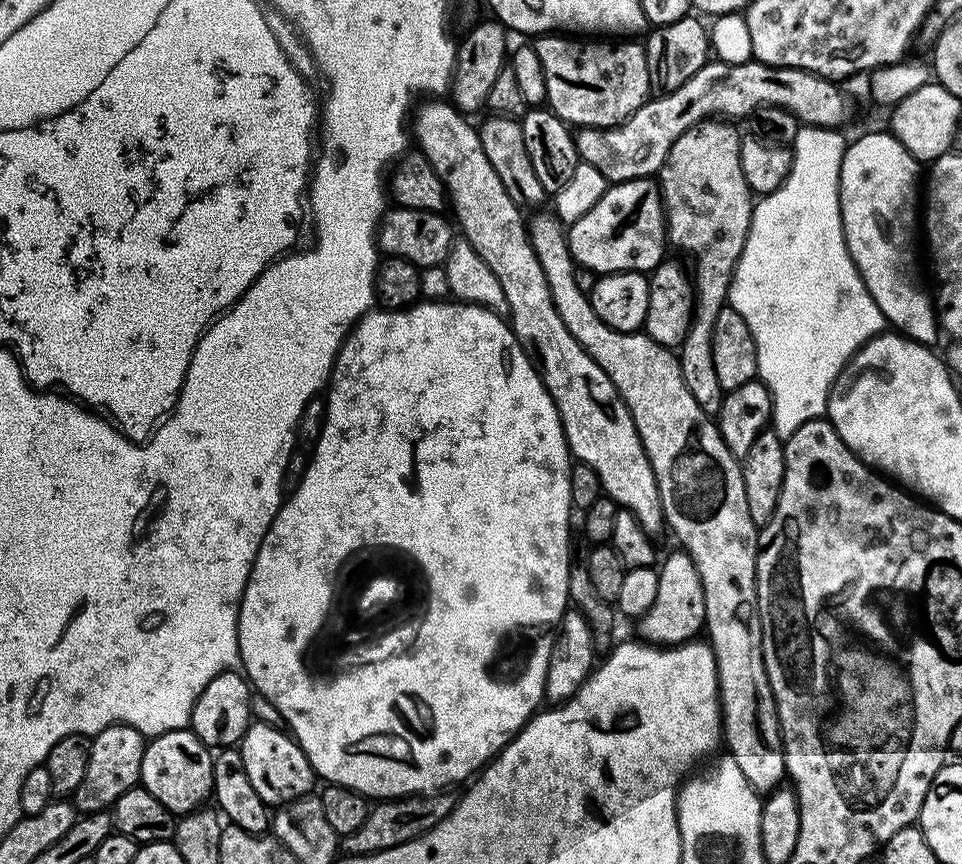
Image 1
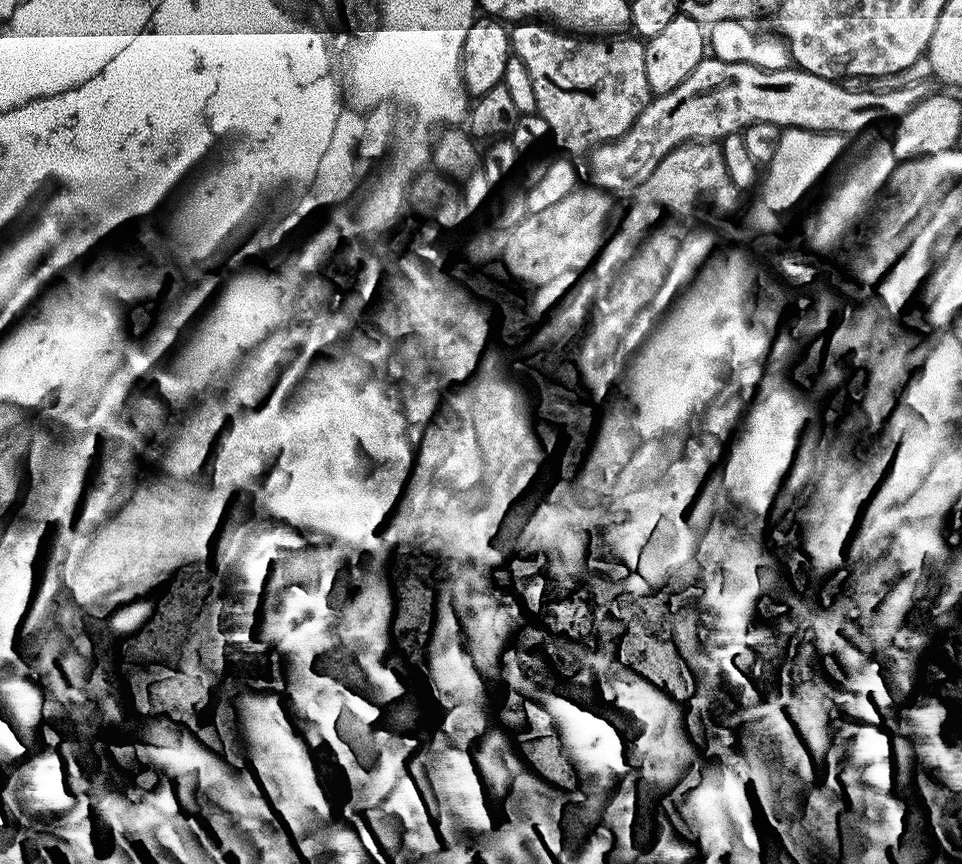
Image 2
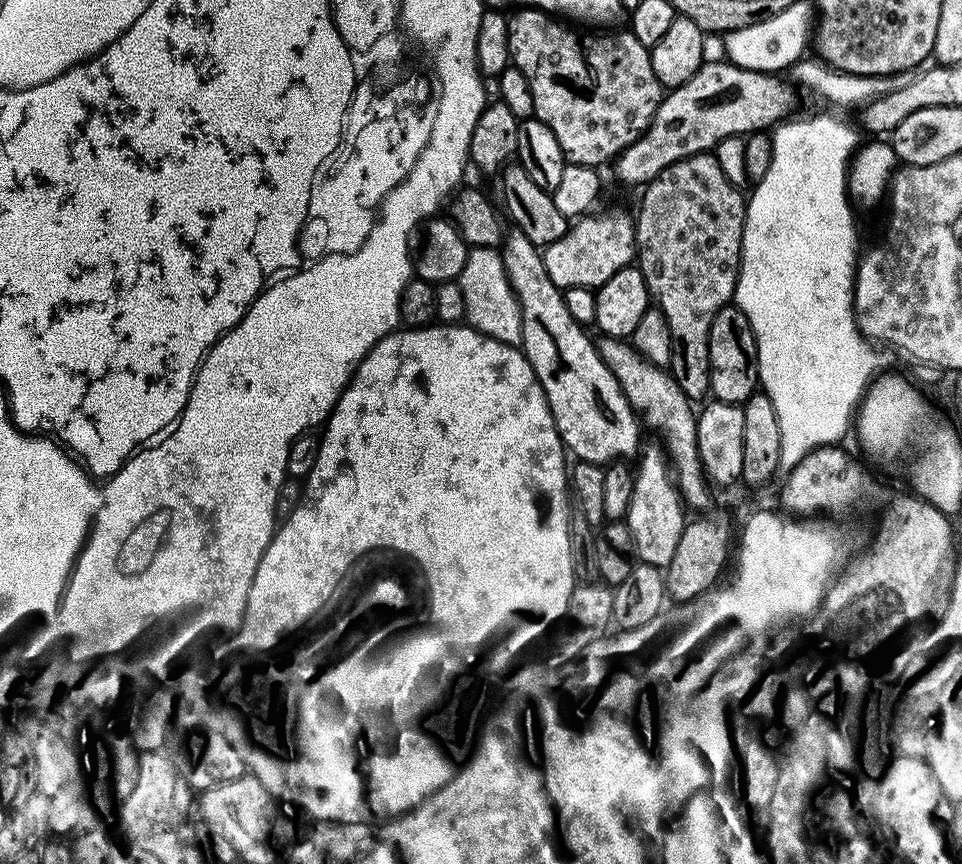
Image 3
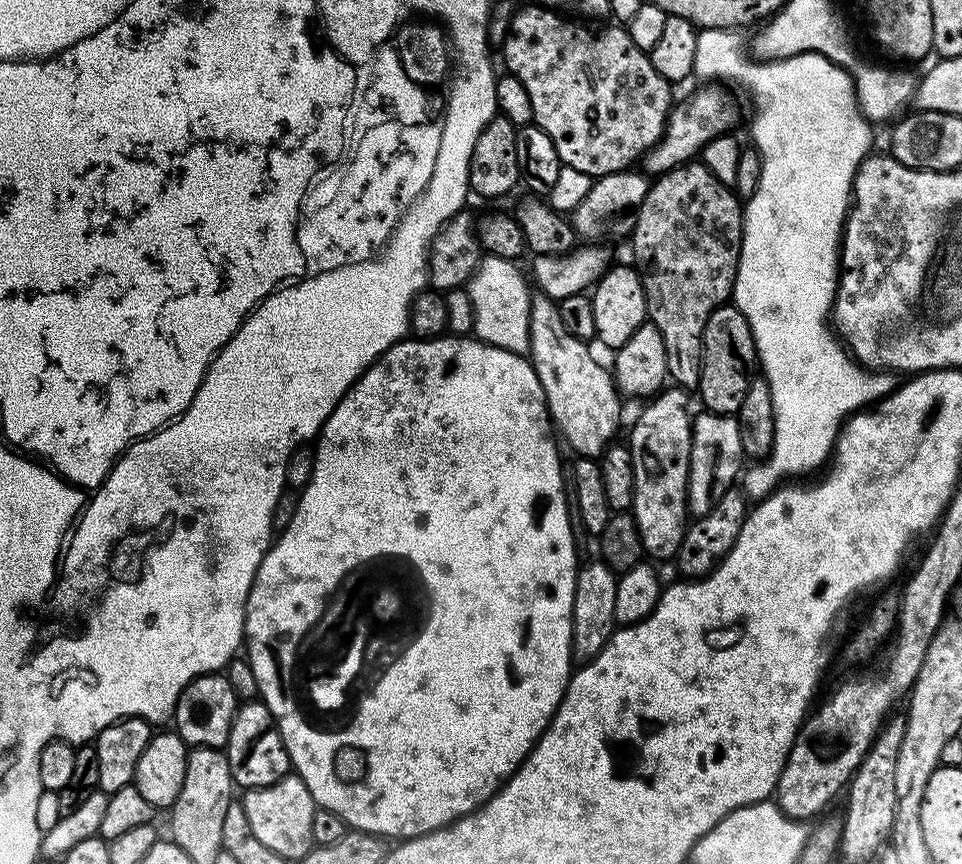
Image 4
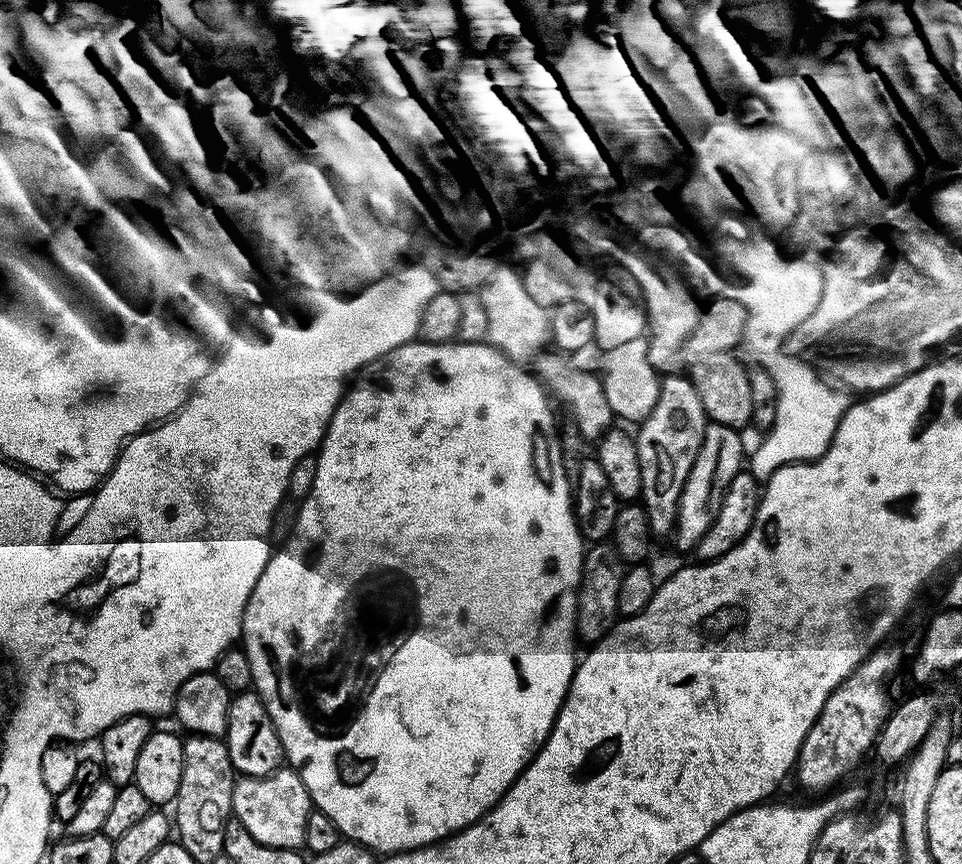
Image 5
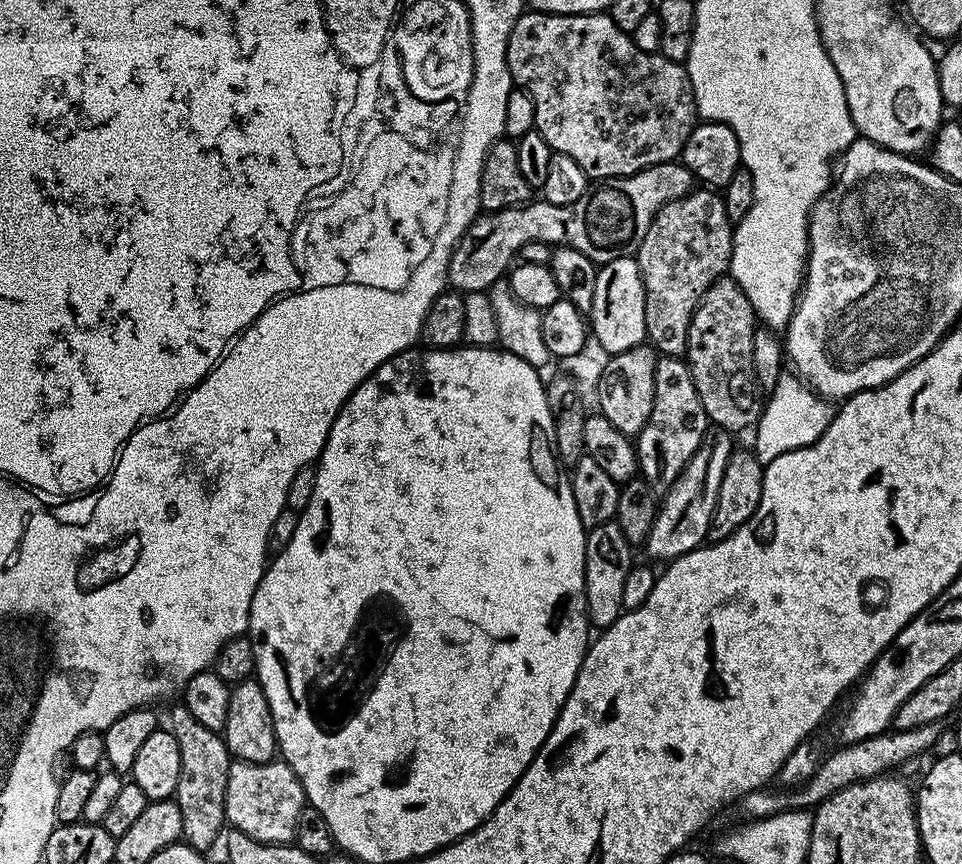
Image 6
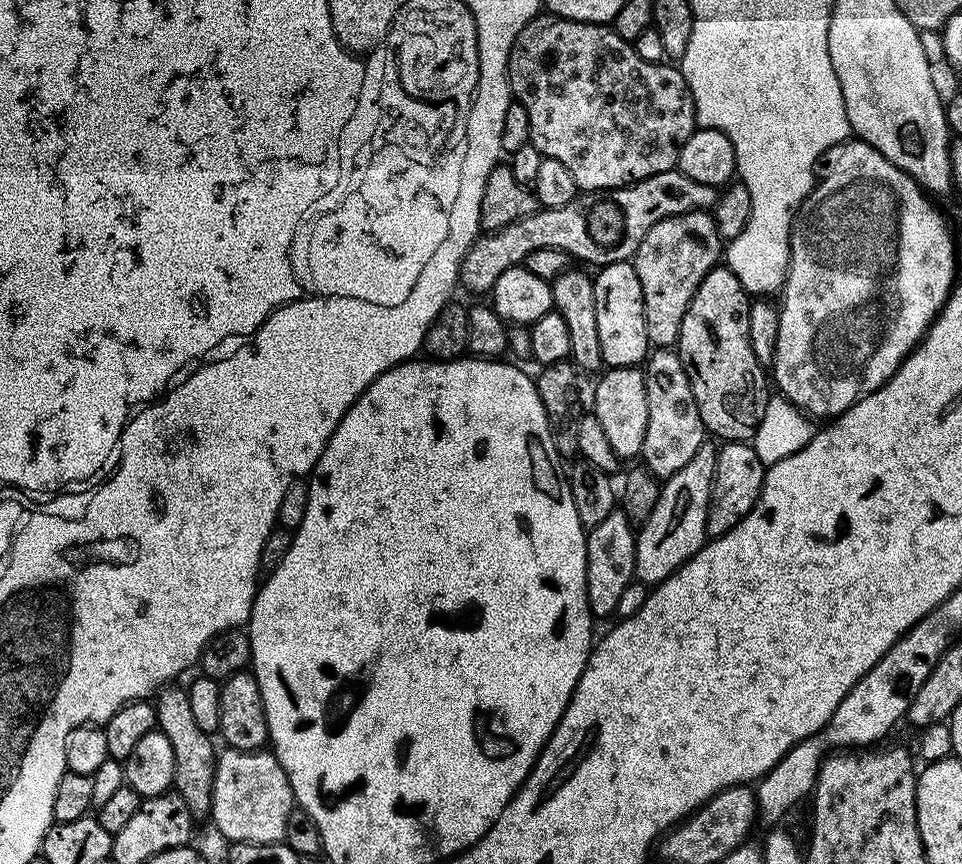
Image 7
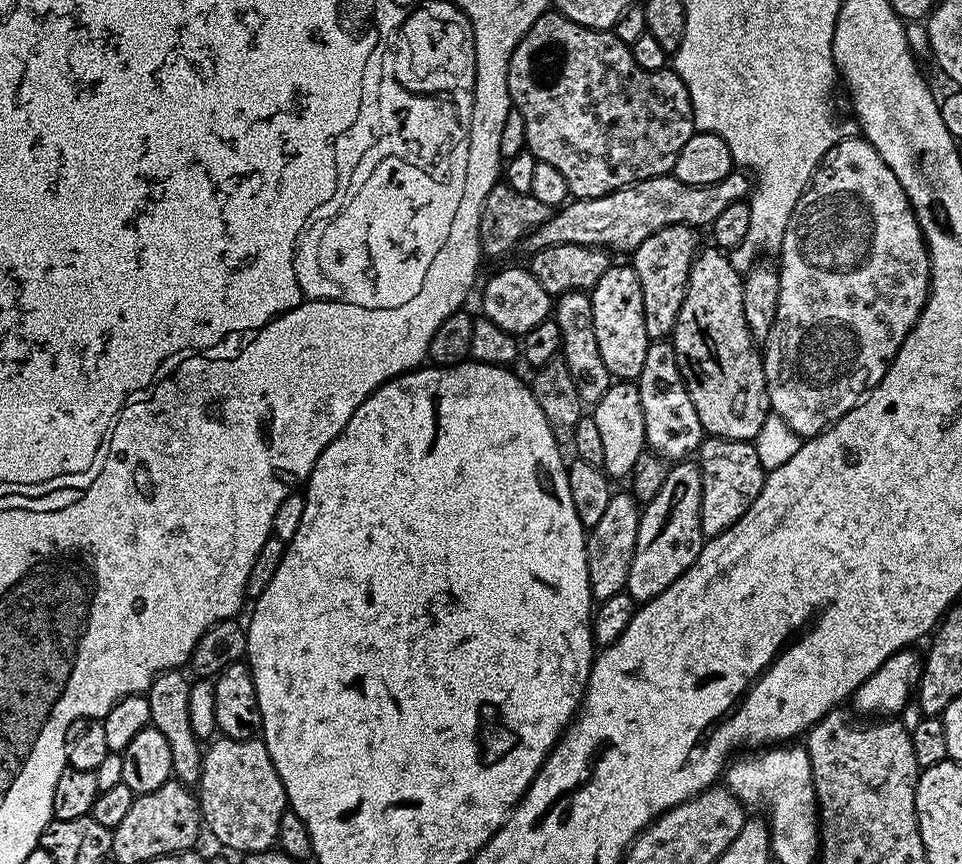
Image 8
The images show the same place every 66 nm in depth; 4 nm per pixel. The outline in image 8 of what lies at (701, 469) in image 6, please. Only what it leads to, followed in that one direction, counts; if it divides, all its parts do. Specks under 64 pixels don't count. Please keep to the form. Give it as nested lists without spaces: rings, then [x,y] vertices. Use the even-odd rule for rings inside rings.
[[[676,462],[662,482],[662,490],[653,500],[643,505],[638,526],[638,542],[634,562],[630,562],[626,591],[637,602],[653,600],[670,582],[674,582],[698,558],[706,537],[700,528],[700,503],[702,502],[702,474],[699,463]]]

